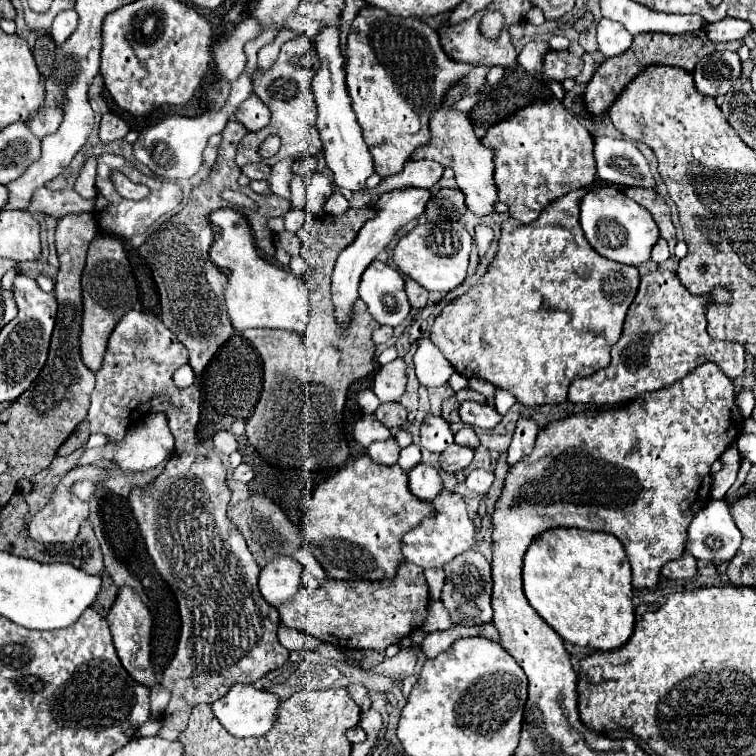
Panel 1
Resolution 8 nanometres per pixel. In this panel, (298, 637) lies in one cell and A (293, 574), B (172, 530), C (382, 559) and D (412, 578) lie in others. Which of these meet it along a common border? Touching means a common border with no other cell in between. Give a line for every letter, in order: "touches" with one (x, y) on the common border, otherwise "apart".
A: apart
B: touches (279, 640)
C: apart
D: touches (303, 631)

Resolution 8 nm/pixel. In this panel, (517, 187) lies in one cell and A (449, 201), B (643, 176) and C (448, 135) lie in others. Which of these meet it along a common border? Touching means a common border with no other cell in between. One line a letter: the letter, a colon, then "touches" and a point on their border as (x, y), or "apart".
A: apart
B: touches (594, 158)
C: touches (494, 166)

